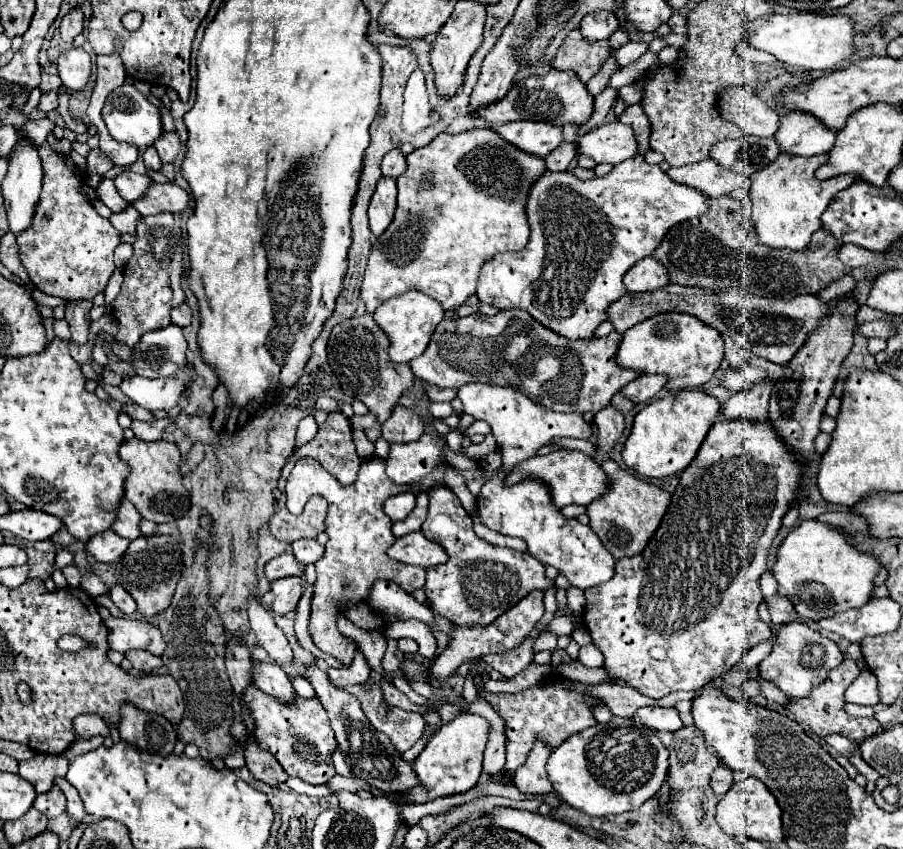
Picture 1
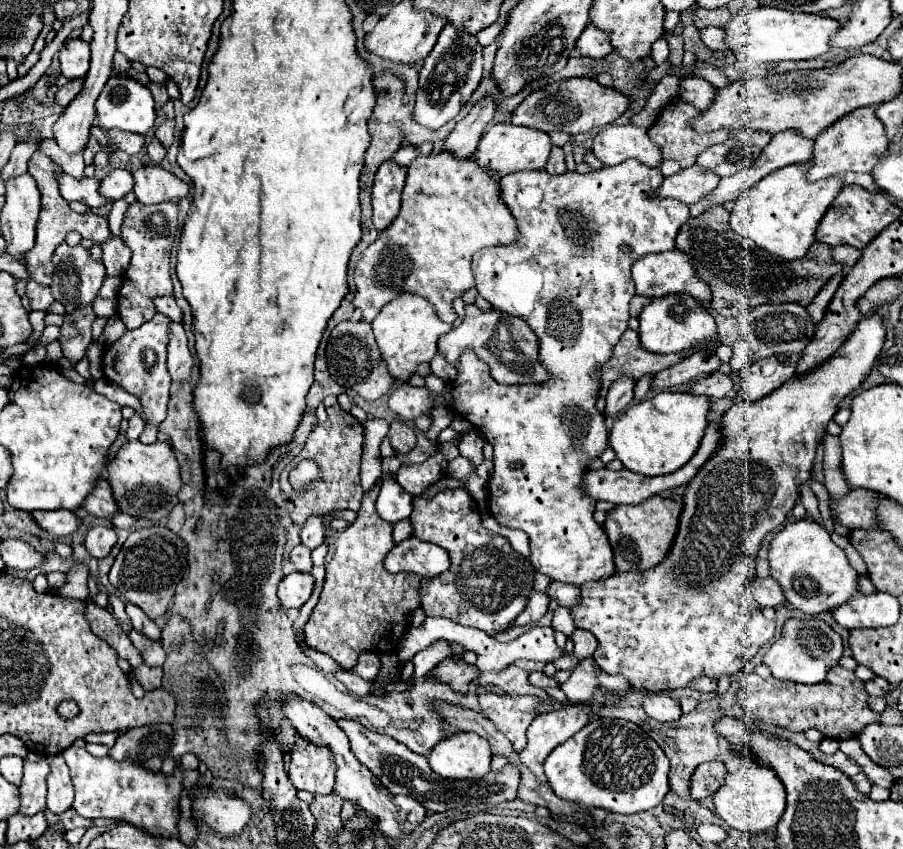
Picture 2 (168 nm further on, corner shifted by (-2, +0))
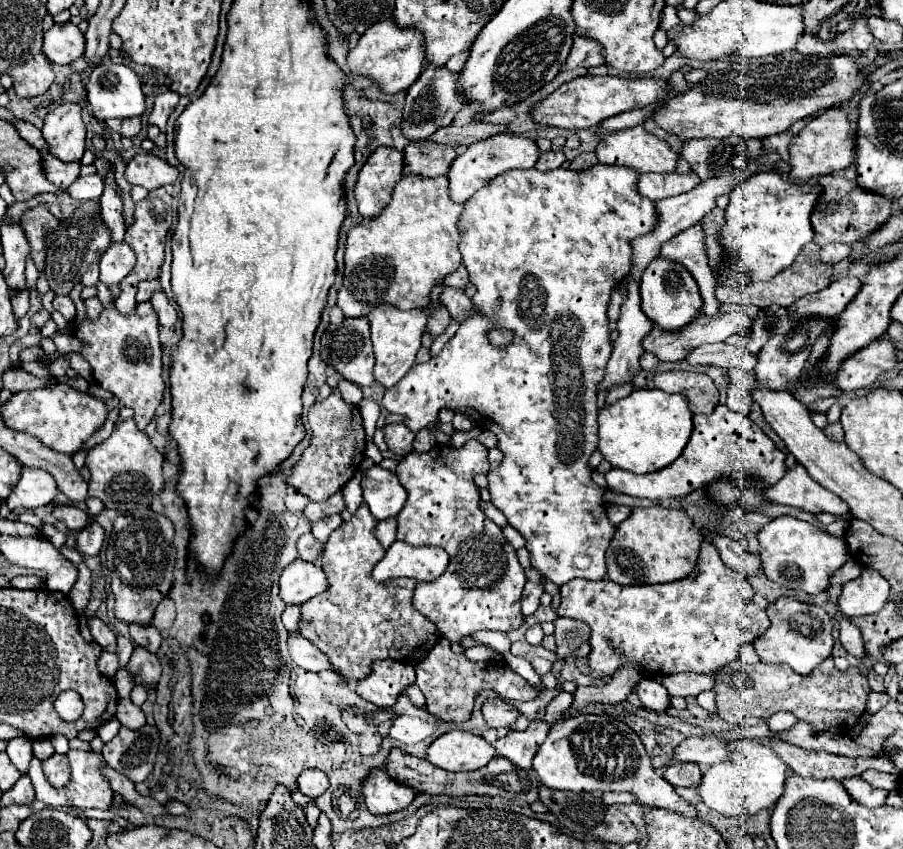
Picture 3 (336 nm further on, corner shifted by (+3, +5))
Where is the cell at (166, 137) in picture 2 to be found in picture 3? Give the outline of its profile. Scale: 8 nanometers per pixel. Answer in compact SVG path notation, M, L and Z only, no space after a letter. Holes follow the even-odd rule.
M166 90L166 92L158 94L156 100L154 100L154 108L152 108L150 116L148 116L150 124L156 124L164 132L166 130L166 120L172 114L178 100L180 100L180 96L176 92L172 92L172 90Z

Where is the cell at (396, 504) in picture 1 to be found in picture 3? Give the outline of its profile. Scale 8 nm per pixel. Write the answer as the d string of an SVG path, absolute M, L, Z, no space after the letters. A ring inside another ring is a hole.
M372 466L370 470L366 470L362 478L362 492L364 502L368 504L376 520L396 516L404 508L408 498L406 490L398 482L398 476L380 466Z

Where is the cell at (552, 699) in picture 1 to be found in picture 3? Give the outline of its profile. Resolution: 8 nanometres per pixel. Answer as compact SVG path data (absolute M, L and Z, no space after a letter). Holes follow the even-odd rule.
M490 700L484 704L482 708L486 722L492 728L500 728L500 726L510 726L516 722L518 718L518 710L514 710L508 702L504 700Z

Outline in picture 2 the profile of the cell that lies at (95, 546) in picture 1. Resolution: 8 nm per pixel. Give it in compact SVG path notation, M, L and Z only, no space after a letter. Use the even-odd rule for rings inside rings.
M91 527L85 537L87 551L97 559L107 557L115 543L117 543L117 535L111 527Z

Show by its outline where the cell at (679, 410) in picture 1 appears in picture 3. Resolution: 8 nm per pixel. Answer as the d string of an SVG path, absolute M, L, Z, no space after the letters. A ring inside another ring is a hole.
M658 388L634 390L630 396L604 406L598 414L596 450L614 468L634 474L648 474L672 464L692 434L692 412L682 394L668 394Z

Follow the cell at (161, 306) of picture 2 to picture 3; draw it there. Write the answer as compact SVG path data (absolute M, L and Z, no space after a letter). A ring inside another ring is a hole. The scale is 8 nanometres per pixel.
M146 280L146 282L140 282L140 284L138 284L138 292L136 292L136 302L148 300L158 288L160 288L160 282L158 282L158 280Z

